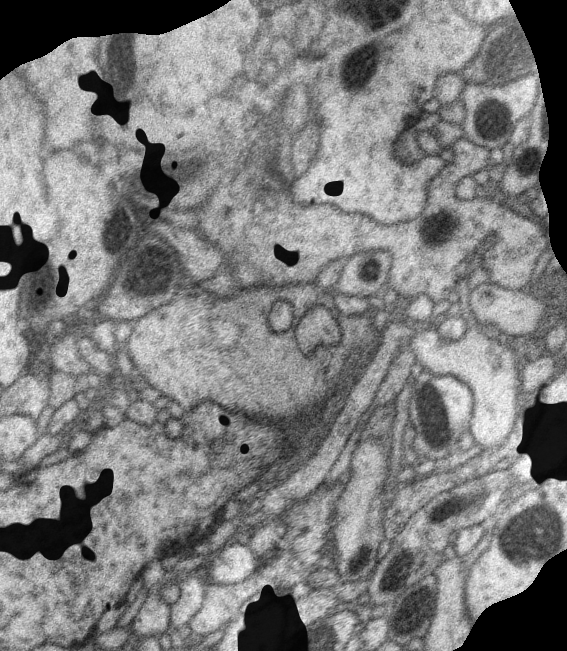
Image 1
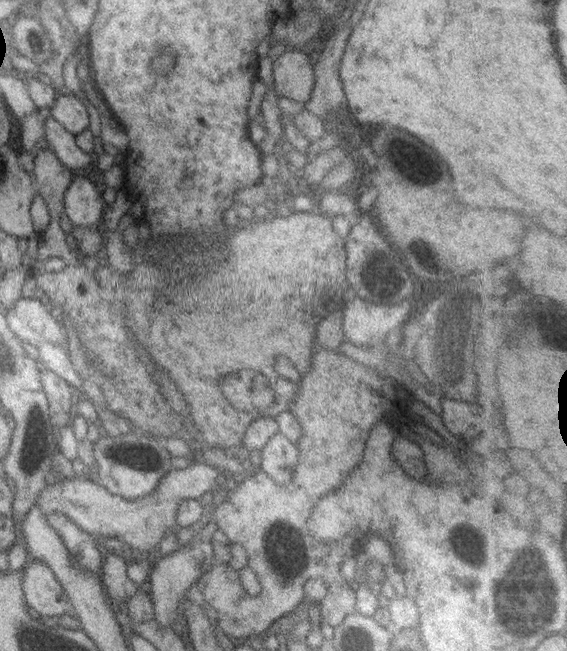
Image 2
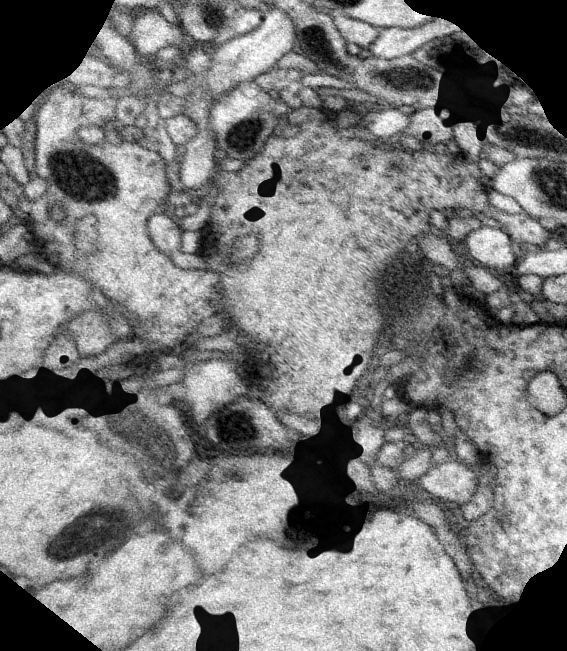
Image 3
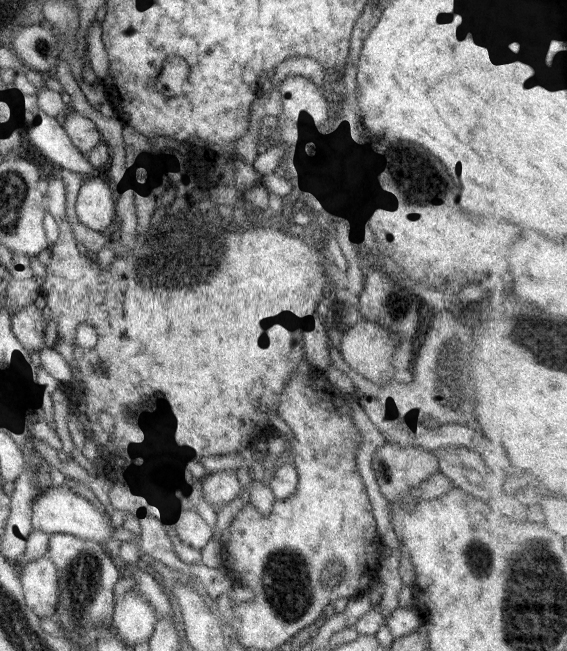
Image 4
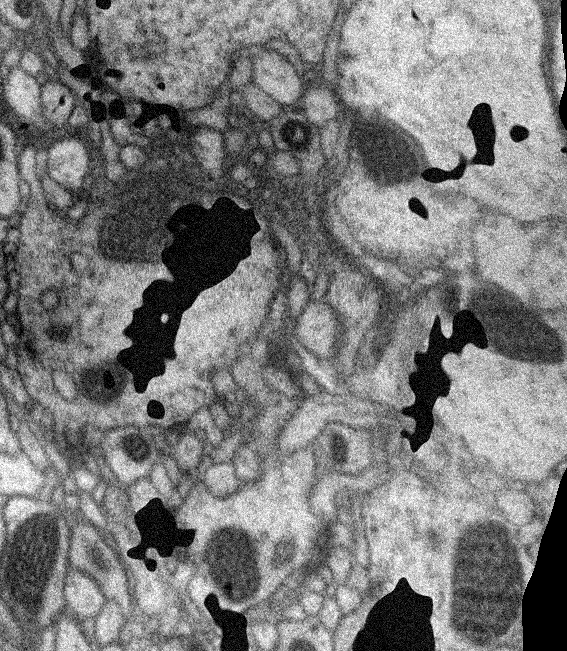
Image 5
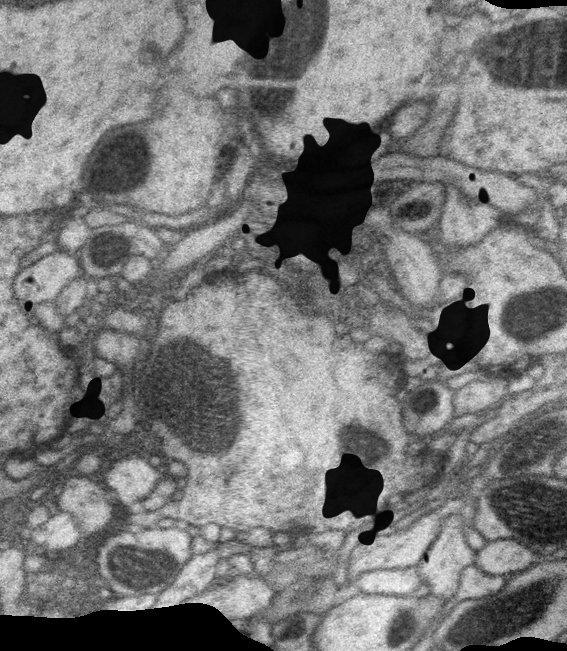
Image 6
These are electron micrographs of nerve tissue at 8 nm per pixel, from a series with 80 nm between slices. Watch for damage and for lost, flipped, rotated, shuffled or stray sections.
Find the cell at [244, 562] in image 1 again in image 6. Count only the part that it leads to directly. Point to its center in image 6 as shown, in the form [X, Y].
[129, 481]

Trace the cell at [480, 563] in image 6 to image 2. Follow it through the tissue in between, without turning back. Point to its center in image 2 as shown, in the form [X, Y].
[41, 591]

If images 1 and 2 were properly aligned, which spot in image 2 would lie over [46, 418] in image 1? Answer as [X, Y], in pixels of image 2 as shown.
[298, 110]

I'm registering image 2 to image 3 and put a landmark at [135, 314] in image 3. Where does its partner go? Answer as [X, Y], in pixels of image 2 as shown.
[357, 431]

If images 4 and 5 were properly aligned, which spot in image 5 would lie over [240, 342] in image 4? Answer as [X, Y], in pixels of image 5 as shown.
[205, 314]

